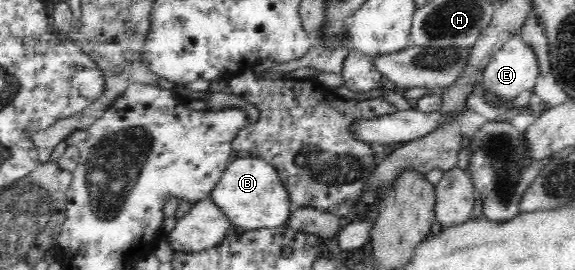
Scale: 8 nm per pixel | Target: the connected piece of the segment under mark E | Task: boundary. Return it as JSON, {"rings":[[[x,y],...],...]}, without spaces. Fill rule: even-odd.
{"rings":[[[510,39],[486,64],[483,78],[480,80],[481,90],[487,98],[501,100],[515,99],[520,92],[531,90],[539,75],[539,61],[534,49],[523,39]]]}

